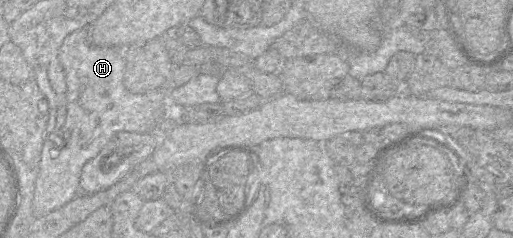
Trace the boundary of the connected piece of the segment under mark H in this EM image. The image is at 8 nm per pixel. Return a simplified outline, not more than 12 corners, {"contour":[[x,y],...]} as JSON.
{"contour":[[68,35],[66,96],[33,79],[49,119],[32,201],[42,217],[80,193],[118,132],[156,132],[164,90],[132,94],[124,49]]}

